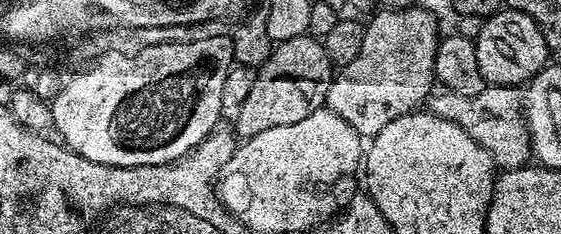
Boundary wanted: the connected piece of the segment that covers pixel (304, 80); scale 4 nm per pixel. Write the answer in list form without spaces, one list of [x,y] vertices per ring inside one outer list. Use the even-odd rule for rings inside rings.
[[[305,35],[279,42],[264,64],[257,68],[254,87],[234,118],[237,138],[247,139],[270,127],[299,123],[301,119],[306,119],[306,115],[325,108],[333,76],[333,63],[315,36]]]

